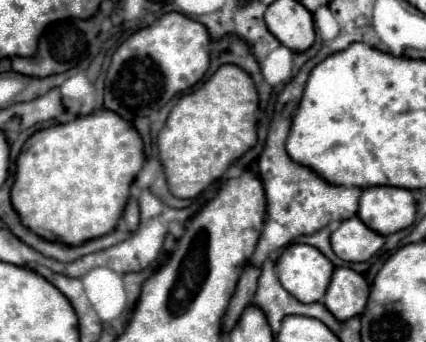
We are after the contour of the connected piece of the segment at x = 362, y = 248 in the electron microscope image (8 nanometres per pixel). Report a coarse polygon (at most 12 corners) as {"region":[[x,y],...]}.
{"region":[[358,217],[332,231],[342,261],[368,261],[384,245]]}

